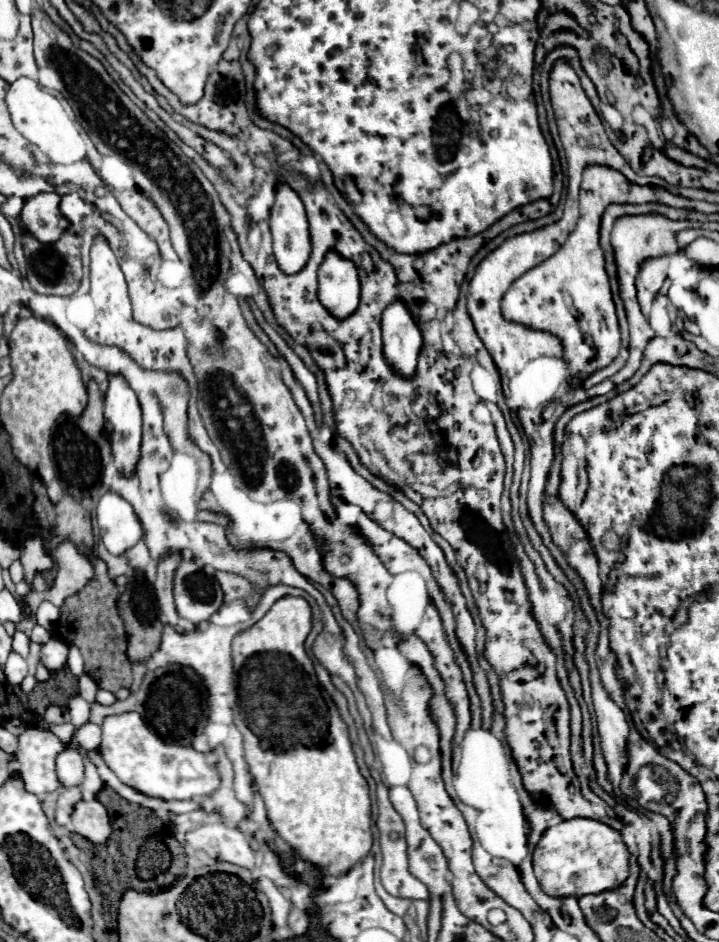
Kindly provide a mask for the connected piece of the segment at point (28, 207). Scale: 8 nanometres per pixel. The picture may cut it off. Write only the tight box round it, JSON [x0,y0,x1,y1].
[22,192,60,244]

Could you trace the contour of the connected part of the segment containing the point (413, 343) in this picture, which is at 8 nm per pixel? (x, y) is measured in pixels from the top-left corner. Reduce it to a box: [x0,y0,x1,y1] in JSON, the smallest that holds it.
[382,300,422,376]

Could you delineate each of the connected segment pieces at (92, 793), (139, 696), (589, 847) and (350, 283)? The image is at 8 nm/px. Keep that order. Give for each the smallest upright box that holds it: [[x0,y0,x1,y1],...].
[[78,748,104,800],[90,664,208,744],[534,818,630,898],[318,250,360,318]]

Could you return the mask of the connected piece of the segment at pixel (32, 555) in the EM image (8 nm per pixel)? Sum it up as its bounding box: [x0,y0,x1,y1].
[20,537,54,580]

